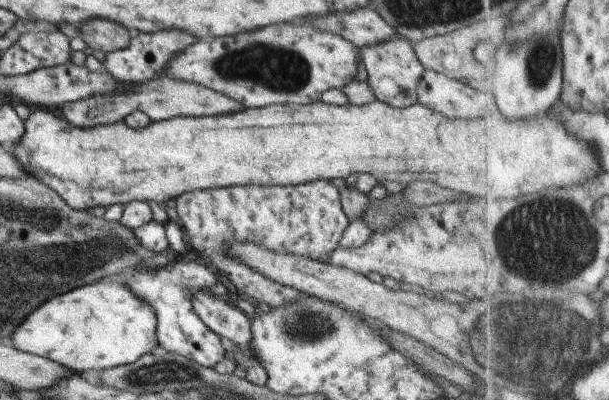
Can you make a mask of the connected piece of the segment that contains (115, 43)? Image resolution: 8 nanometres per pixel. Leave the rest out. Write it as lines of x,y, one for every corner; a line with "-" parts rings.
89,20
81,26
78,35
86,46
92,50
108,53
125,48
129,42
129,34
115,22
109,20

